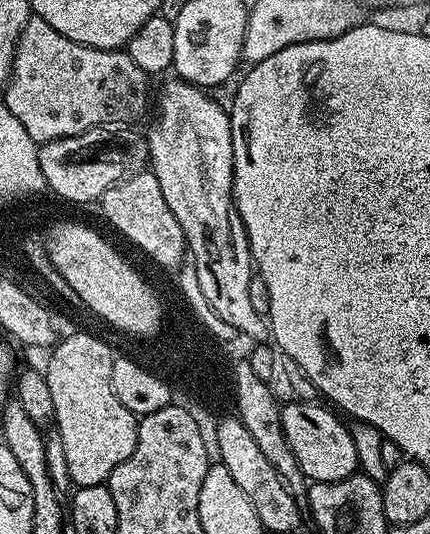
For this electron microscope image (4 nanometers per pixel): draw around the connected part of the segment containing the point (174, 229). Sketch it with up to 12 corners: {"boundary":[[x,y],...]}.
{"boundary":[[151,172],[102,199],[104,218],[160,266],[186,258],[184,233]]}

